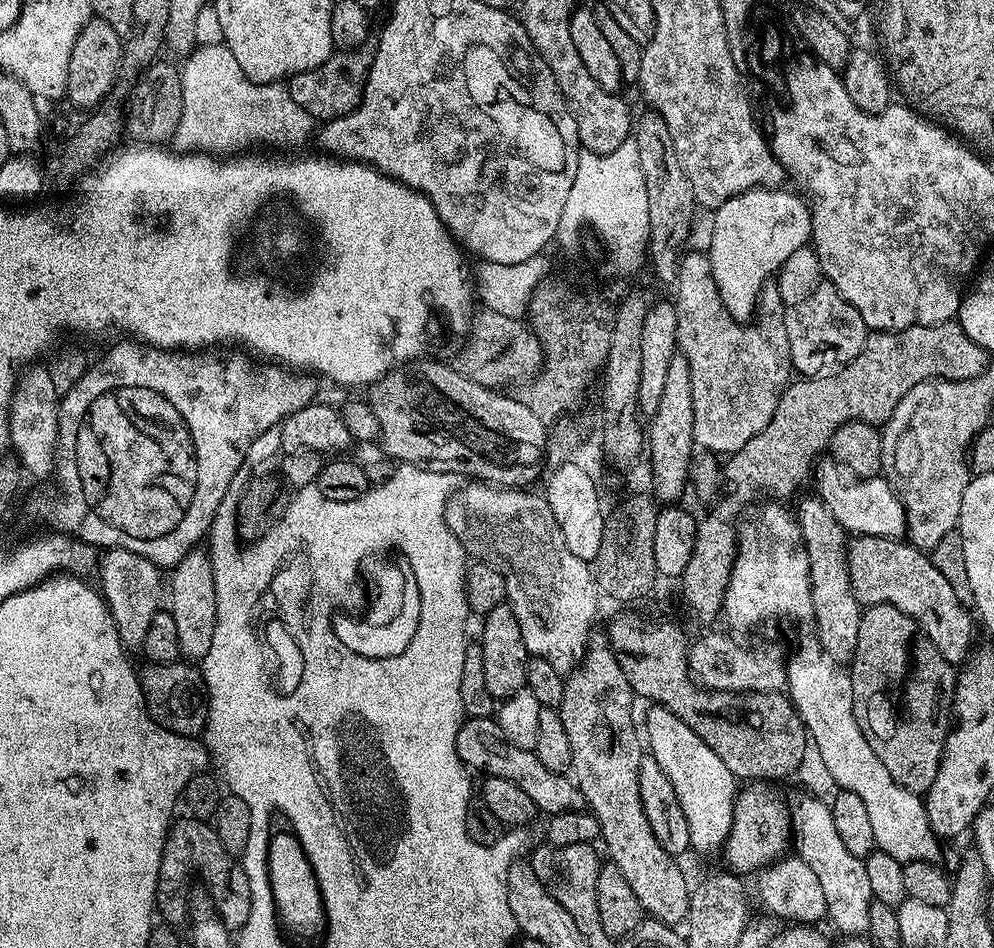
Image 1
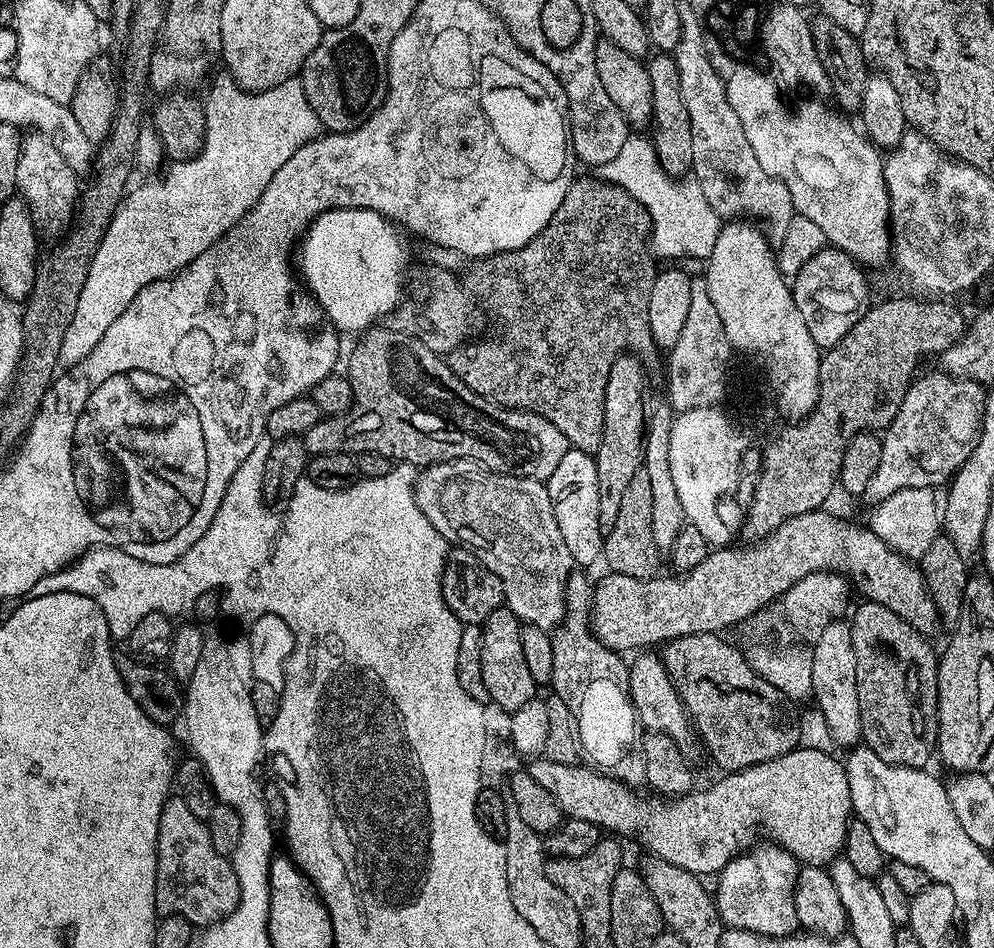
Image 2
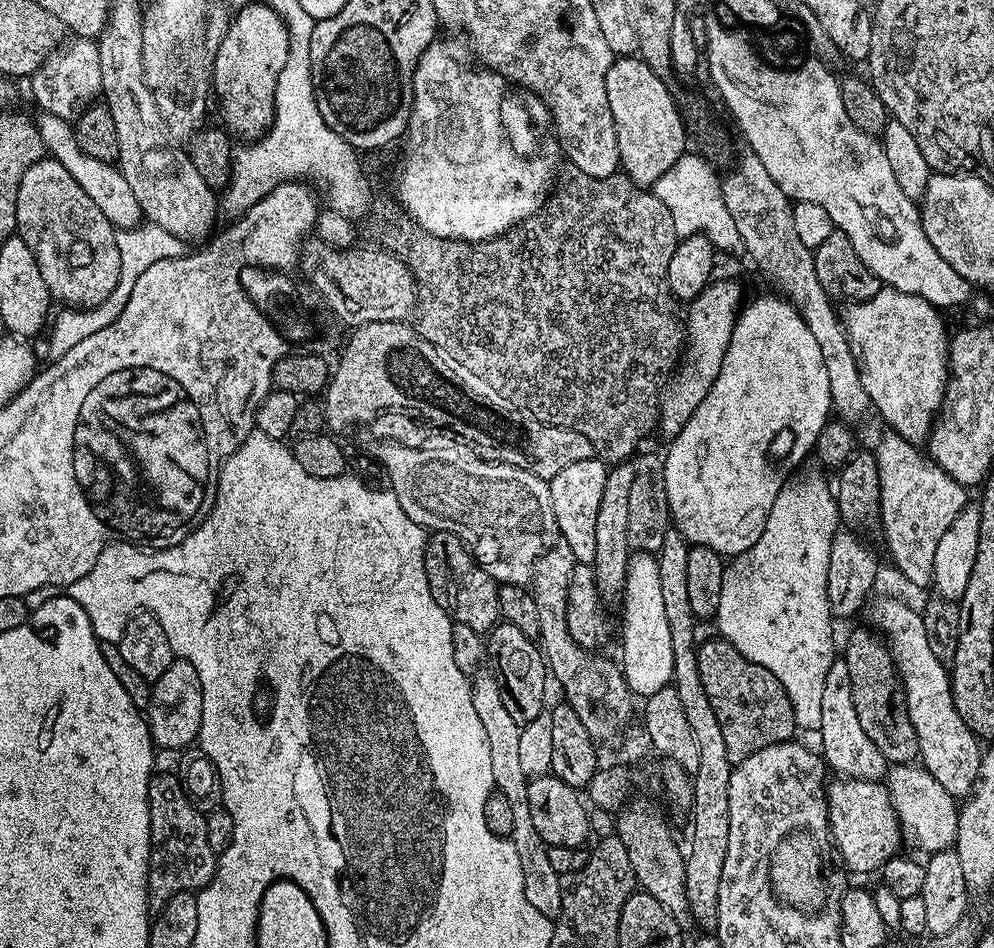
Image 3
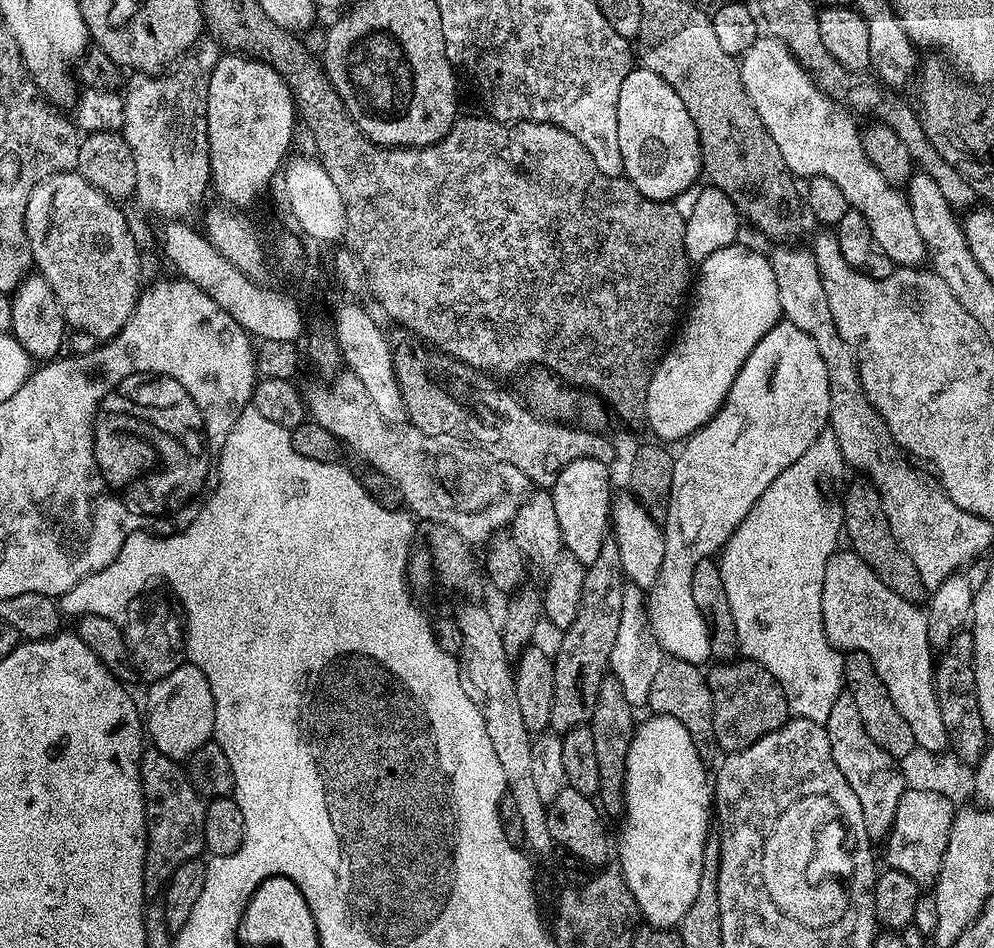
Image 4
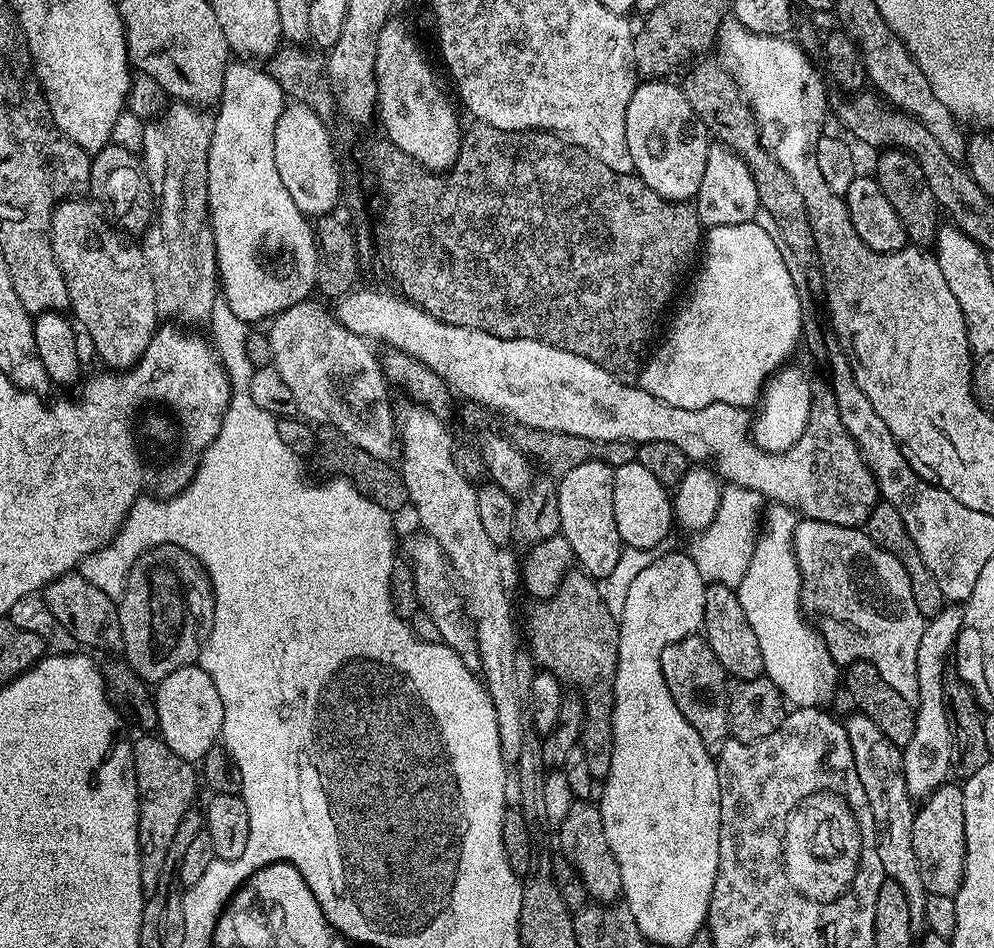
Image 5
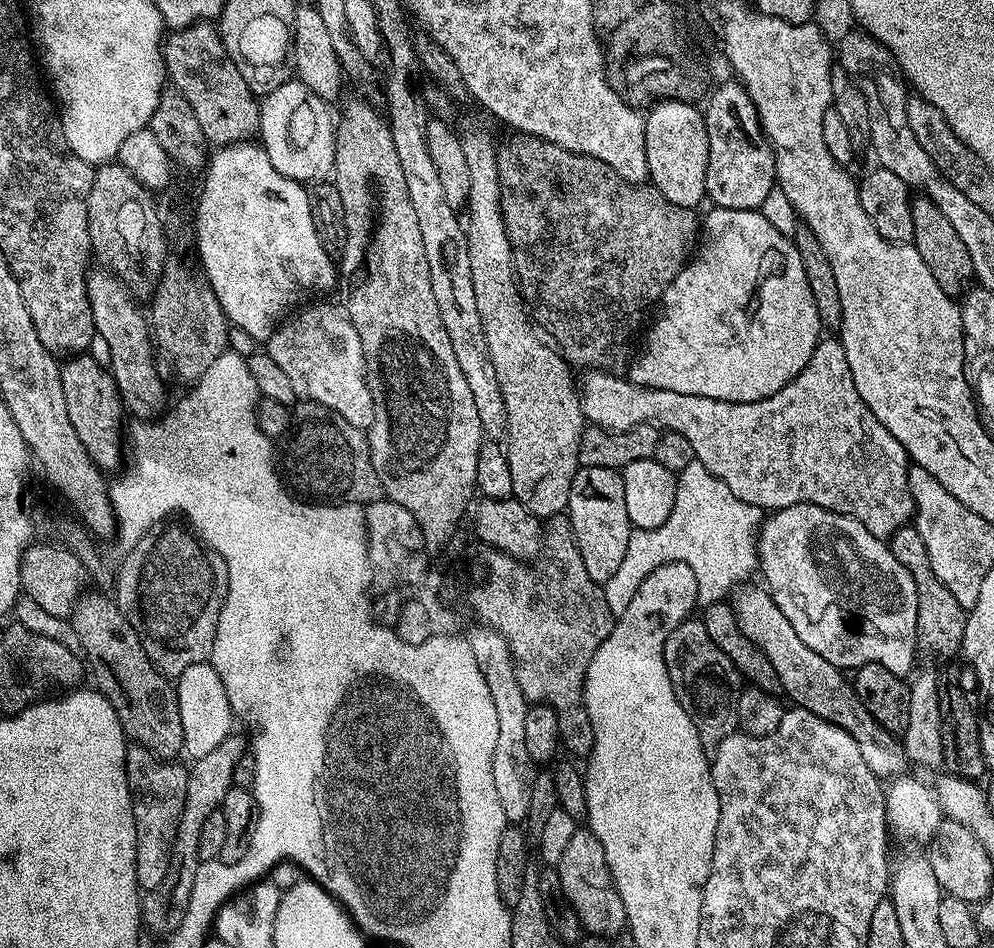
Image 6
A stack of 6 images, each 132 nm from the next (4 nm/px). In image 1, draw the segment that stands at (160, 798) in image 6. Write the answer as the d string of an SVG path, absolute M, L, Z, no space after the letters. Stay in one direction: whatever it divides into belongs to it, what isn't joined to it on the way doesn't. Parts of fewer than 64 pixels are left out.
M193 818L186 820L177 819L169 827L168 837L164 840L164 849L162 850L162 862L160 863L160 877L156 887L156 912L161 921L167 922L172 926L180 926L185 923L186 917L190 912L190 891L188 892L188 875L191 872L197 872L204 879L203 887L209 896L212 897L216 912L220 915L220 920L230 930L239 930L246 926L246 918L250 918L250 882L244 873L243 863L238 862L237 857L231 856L230 853L222 846L215 828L211 823Z

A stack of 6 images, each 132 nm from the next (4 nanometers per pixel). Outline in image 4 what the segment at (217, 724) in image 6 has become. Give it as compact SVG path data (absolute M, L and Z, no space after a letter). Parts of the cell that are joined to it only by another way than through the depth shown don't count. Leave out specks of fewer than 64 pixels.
M185 662L170 670L166 678L151 681L149 688L152 689L148 692L148 705L143 705L142 716L151 747L171 760L187 761L214 736L214 694L206 674Z

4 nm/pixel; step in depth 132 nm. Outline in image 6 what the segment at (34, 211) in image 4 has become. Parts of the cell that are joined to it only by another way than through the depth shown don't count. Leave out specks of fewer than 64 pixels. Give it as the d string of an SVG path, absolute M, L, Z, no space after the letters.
M107 270L99 271L89 271L88 297L94 314L96 334L106 338L107 345L110 346L109 372L118 386L125 411L133 419L155 421L165 411L168 401L166 402L166 390L156 368L156 360L152 357L154 337L150 331L149 317L145 309L143 312L136 305L139 303L118 277Z

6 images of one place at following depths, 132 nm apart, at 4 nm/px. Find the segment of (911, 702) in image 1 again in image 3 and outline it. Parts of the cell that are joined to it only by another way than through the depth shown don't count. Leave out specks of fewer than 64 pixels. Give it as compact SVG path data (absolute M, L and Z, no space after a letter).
M863 627L849 634L842 652L846 666L850 666L850 690L854 694L854 710L858 710L858 722L862 722L862 730L870 734L870 742L882 750L889 765L915 761L920 754L918 734L914 732L914 722L910 722L908 697L904 695L892 652L871 627Z

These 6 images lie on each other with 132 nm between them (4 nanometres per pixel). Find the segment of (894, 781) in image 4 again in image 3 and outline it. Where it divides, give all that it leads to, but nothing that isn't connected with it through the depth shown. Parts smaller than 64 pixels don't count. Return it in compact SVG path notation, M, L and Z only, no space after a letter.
M836 658L826 674L822 697L822 724L818 737L825 765L831 771L833 768L839 777L879 781L890 767L882 750L878 750L874 742L870 742L870 734L866 734L866 730L862 730L862 722L858 722L858 710L854 710L854 694L850 690L850 666L846 666L843 658Z

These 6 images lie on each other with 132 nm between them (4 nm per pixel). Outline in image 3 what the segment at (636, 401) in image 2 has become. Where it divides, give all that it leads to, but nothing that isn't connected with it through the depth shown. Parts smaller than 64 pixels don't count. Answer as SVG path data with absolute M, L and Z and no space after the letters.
M631 463L615 465L608 473L606 487L598 506L597 521L594 524L594 570L595 585L601 597L608 602L619 599L624 591L626 570L632 549L628 542L629 492L634 479Z

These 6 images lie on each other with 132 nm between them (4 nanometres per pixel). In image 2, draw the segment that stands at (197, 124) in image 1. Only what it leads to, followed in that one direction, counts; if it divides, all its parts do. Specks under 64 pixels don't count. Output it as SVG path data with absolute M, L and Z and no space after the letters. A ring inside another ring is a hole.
M221 74L216 85L209 90L208 97L203 97L202 107L203 148L191 160L169 163L168 173L160 185L133 187L113 214L86 274L86 280L92 280L92 300L100 296L100 308L126 310L126 306L130 306L132 299L143 288L156 280L167 280L191 260L198 258L198 254L215 244L218 237L224 236L244 219L244 215L258 202L262 190L270 186L274 174L282 170L288 159L294 158L294 150L306 146L306 142L316 139L322 132L318 114L314 114L299 78L283 80L278 86L264 92L250 92L239 87L231 76ZM124 268L132 268L132 276L128 276Z

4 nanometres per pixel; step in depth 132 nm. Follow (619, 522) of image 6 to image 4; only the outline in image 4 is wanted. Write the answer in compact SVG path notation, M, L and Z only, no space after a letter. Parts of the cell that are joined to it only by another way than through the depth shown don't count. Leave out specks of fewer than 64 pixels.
M578 458L578 462L570 462L570 466L558 474L550 489L564 548L585 566L594 562L604 540L610 536L614 489L608 472L611 472L609 465L594 462L594 458Z

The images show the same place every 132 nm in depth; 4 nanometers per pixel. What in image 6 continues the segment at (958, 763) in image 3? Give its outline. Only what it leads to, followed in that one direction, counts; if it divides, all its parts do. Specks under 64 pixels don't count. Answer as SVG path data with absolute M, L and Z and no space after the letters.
M795 504L785 508L775 509L772 516L763 521L760 526L760 535L756 537L756 554L758 557L759 575L764 575L763 583L769 592L772 593L774 602L782 614L790 621L790 626L794 626L794 634L814 650L814 654L822 654L826 662L833 664L835 668L841 670L855 670L861 668L863 664L881 664L890 670L890 674L898 674L907 677L913 671L912 663L918 660L916 650L916 623L918 622L918 590L914 586L914 578L898 558L894 558L891 547L881 537L870 534L862 522L850 518L846 514L838 514L826 510L822 506L813 504Z

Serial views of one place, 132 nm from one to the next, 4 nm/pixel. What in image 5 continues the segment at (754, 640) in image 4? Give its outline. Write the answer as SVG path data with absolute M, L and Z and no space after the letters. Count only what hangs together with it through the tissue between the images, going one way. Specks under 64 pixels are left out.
M771 503L761 517L759 537L756 539L750 565L737 588L737 596L746 614L746 620L757 635L762 651L765 677L774 682L787 703L793 707L817 708L827 705L840 680L840 668L825 645L824 638L803 615L800 606L801 572L793 553L793 534L797 513L784 504Z

